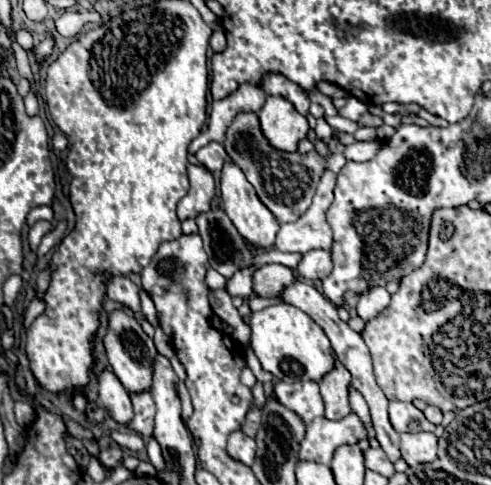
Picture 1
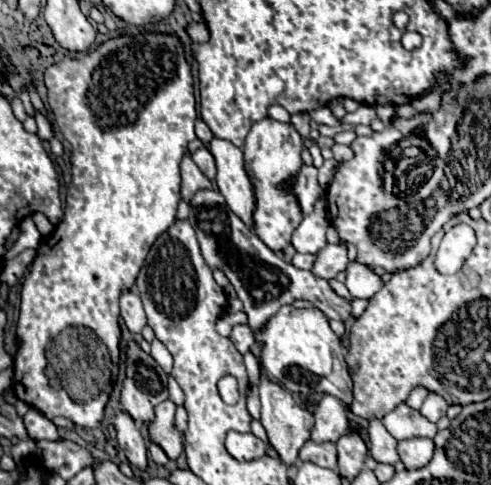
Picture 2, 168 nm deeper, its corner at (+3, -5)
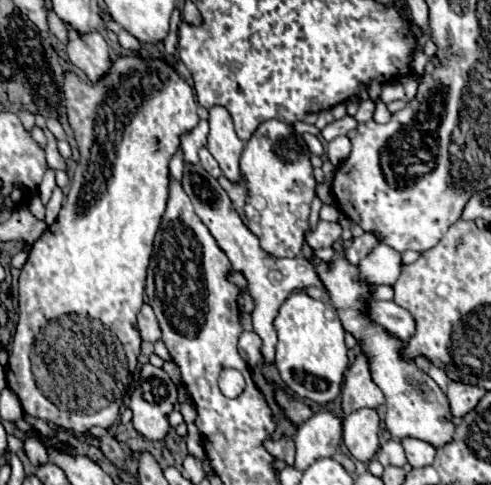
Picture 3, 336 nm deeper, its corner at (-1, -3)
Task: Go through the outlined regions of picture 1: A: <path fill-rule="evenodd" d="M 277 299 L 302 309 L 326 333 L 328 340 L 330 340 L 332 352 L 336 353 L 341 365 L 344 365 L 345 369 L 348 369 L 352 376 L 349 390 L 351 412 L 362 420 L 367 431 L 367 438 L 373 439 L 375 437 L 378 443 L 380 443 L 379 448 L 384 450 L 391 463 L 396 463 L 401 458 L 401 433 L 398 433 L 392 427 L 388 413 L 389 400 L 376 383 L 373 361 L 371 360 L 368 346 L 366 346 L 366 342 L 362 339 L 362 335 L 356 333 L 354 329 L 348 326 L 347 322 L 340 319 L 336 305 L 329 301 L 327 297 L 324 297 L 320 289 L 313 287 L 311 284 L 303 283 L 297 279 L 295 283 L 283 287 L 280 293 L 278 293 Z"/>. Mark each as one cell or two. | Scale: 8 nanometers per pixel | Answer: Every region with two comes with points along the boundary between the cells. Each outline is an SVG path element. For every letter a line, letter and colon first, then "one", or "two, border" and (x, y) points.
A: two, border (350, 386), (365, 400), (375, 436)

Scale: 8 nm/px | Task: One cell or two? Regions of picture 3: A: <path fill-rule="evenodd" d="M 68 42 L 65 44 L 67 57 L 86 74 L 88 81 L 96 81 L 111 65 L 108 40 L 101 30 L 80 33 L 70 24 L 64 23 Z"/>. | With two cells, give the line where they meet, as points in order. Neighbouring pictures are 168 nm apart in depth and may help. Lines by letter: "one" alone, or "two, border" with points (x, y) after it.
A: one

